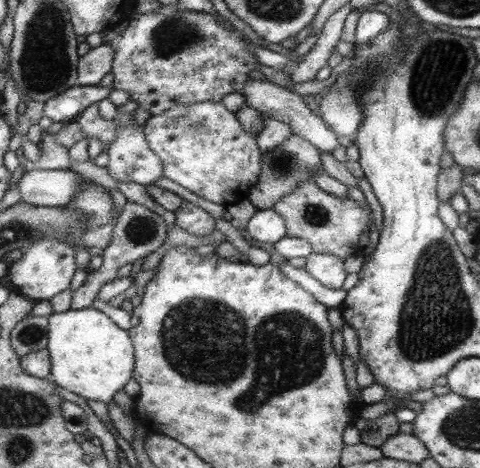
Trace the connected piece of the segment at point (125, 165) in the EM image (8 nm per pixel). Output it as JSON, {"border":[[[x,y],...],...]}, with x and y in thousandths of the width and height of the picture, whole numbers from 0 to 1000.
{"border":[[[275,241],[244,244],[233,259],[248,269],[248,284],[219,316],[227,346],[217,357],[240,389],[277,389],[290,395],[315,395],[338,378],[338,355],[331,338],[310,321],[298,276],[277,261]]]}

